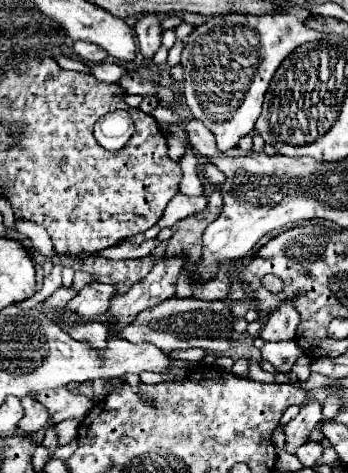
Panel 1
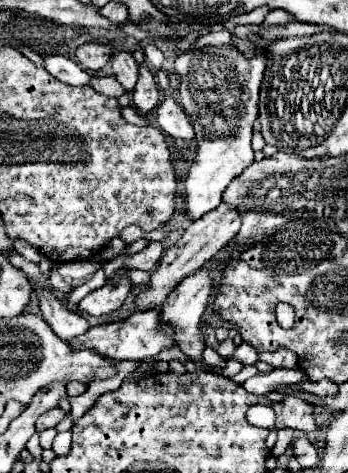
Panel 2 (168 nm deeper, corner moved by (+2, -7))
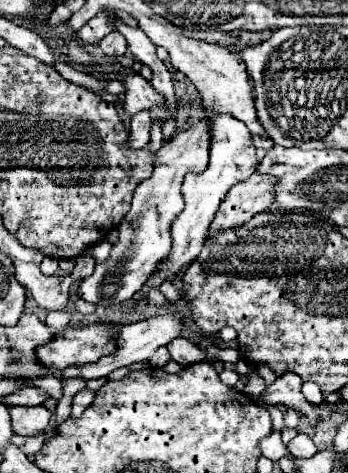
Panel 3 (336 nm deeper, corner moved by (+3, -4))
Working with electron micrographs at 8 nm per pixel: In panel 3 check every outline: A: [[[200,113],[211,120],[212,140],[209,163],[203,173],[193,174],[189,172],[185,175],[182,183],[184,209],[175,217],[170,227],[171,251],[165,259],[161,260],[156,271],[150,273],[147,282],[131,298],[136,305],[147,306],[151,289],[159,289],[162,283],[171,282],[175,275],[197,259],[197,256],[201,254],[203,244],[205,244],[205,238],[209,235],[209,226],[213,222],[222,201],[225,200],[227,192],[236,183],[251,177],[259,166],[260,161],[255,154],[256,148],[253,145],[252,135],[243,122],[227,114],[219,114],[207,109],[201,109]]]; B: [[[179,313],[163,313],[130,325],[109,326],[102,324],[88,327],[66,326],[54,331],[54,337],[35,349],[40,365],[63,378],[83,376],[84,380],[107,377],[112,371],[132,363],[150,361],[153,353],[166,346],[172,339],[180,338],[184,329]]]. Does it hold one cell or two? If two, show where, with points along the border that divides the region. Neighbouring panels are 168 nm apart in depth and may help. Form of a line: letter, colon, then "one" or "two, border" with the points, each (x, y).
A: one
B: two, border (121, 325), (112, 352), (101, 356), (95, 362), (69, 365), (60, 374)

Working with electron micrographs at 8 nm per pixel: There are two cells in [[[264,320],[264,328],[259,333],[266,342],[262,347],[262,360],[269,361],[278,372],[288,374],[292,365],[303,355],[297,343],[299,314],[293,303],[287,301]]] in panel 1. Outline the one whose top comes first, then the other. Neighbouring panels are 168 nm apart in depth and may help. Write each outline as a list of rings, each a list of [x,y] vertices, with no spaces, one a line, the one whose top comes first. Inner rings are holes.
[[[290,301],[279,307],[277,312],[265,317],[265,325],[259,333],[264,342],[297,340],[299,314]]]
[[[297,340],[266,342],[262,347],[262,360],[269,361],[278,372],[289,373],[292,365],[303,355]]]

